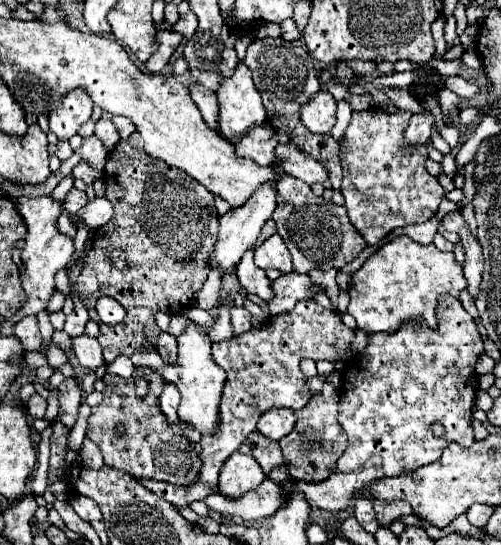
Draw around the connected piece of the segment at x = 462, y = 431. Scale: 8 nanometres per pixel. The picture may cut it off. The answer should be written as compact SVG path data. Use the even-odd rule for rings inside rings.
M444 295L436 311L438 329L430 329L424 319L418 319L416 323L404 323L404 327L400 327L396 333L370 335L366 349L346 363L342 371L342 399L338 405L338 421L348 435L348 447L338 459L336 471L328 479L324 479L324 483L312 485L296 481L296 487L300 487L300 493L304 493L312 507L332 513L346 511L354 505L352 499L362 493L372 481L398 477L422 465L430 465L440 459L442 449L448 443L458 443L462 447L470 447L474 443L472 407L478 391L478 375L474 367L478 357L484 355L484 343L474 319L466 313L458 299ZM432 423L444 425L442 437L436 437L432 433Z

